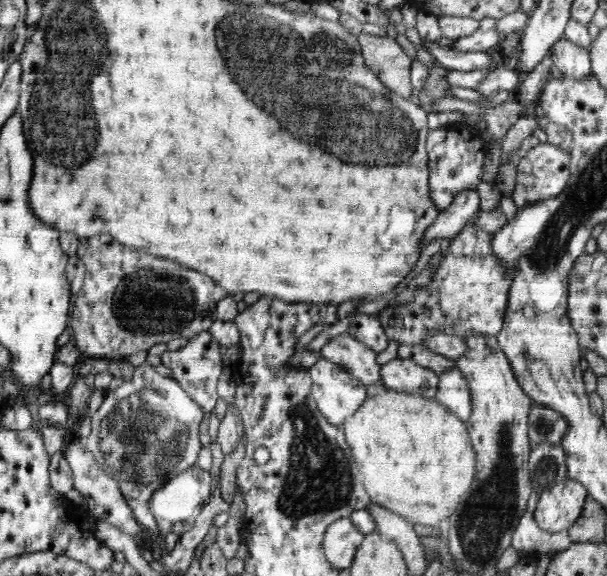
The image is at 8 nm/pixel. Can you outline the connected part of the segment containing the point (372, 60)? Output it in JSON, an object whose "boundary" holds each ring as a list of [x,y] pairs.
{"boundary":[[[362,32],[356,37],[365,64],[397,94],[409,96],[413,60],[393,38]]]}

